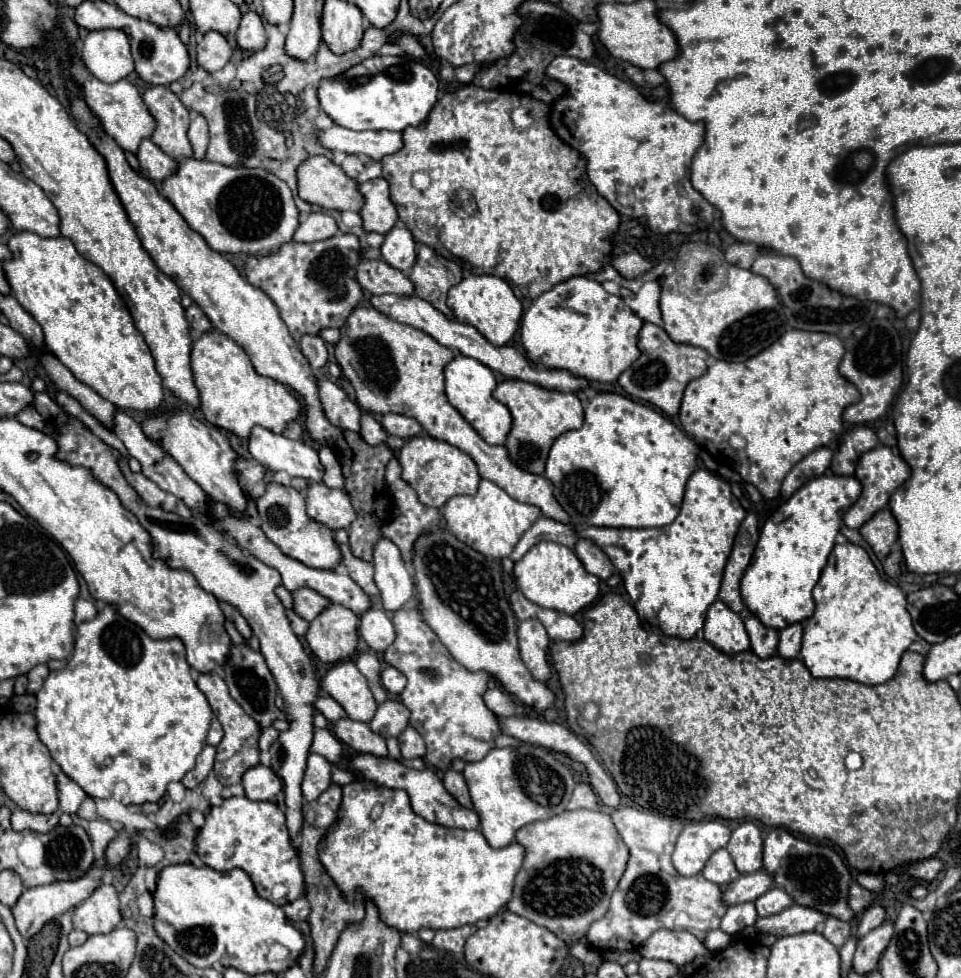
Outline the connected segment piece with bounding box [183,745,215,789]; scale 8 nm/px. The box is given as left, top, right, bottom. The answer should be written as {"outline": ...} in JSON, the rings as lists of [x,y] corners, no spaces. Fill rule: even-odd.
{"outline":[[[205,745],[201,755],[197,757],[197,765],[183,777],[183,785],[187,789],[195,789],[211,773],[213,761],[215,761],[215,747],[213,745]]]}

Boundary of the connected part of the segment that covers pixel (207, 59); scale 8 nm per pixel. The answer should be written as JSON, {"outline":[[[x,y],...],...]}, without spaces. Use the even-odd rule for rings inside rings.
{"outline":[[[209,31],[197,45],[197,63],[207,73],[223,69],[229,63],[229,57],[231,57],[231,47],[227,39],[217,31]]]}

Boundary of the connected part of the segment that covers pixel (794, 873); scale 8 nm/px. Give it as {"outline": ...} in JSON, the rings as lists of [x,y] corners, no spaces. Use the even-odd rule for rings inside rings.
{"outline":[[[783,827],[772,828],[763,836],[763,869],[773,873],[775,885],[783,887],[785,893],[793,897],[795,903],[803,907],[817,909],[825,915],[833,915],[841,921],[851,921],[855,917],[853,909],[849,909],[849,885],[851,885],[851,871],[843,857],[831,849],[829,845],[817,845],[805,839],[799,839]]]}

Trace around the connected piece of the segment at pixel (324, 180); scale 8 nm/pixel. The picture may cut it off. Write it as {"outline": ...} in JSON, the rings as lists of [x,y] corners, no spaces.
{"outline":[[[323,155],[309,157],[299,171],[299,197],[323,209],[359,211],[365,203],[359,183],[345,175],[345,171]]]}

